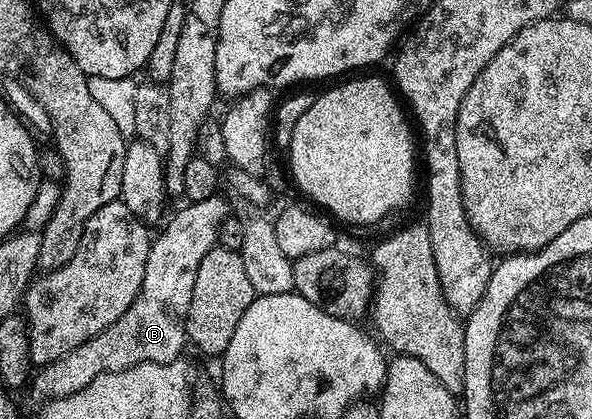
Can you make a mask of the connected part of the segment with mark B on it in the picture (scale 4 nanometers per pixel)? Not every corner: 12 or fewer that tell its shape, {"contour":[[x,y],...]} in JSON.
{"contour":[[184,203],[151,241],[129,310],[42,365],[33,399],[171,364],[188,343],[197,266],[229,208]]}

